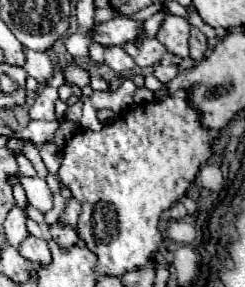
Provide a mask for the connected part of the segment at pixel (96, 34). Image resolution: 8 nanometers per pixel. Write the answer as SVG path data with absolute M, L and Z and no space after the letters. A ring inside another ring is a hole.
M112 18L102 24L94 24L90 30L90 38L102 46L124 46L126 42L134 42L140 34L140 28L134 20L128 18Z

